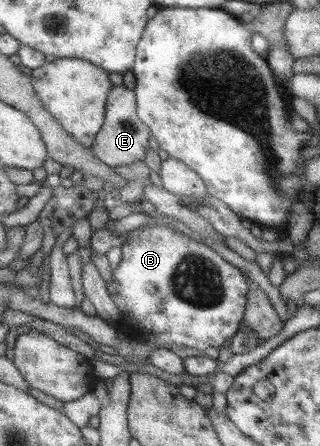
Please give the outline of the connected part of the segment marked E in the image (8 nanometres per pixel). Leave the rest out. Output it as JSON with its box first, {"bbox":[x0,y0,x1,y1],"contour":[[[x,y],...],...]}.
{"bbox":[91,86,150,167],"contour":[[[112,86],[105,103],[104,119],[91,142],[91,154],[103,164],[116,167],[144,161],[150,130],[141,122],[136,113],[136,100],[133,90],[125,86]]]}

